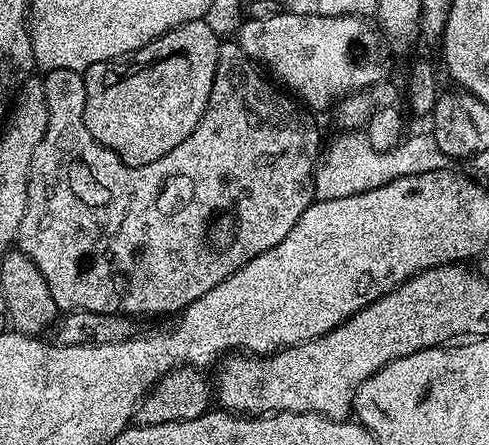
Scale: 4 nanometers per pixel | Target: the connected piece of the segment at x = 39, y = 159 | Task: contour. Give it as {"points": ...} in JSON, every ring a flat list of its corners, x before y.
{"points":[[227,42,219,45,219,61,217,62,217,74,213,78,213,90,209,94,209,106,205,110,205,114,201,118,201,122,193,130,193,134,189,138,185,138,185,142,181,142,181,146,177,146,173,150,169,150,169,154,165,154,165,158,157,158,157,162,146,164,140,168,130,168,128,164,123,163,123,159,119,157,113,150,109,150,105,146,101,146,93,138,93,134,89,134,89,130,85,126,85,82,83,81,82,72,74,72,73,70,53,70,46,73,42,77,45,86,45,102,49,106,49,126,45,130,45,138,41,138,41,146,37,146,37,150,33,150,33,162,31,163,31,173,29,174,29,182,27,183,27,205,25,206,25,214,21,218,21,226,19,227,19,235,17,237,18,251,23,252,37,266,37,270,41,270,41,278,45,278,45,282,49,286,49,294,53,294,53,302,59,307,60,313,68,312,100,312,101,314,113,314,118,312,122,315,132,318,143,316,163,316,166,312,170,314,178,314,184,308,190,306,193,302,197,302,197,298,201,298,201,294,209,294,209,290,213,290,213,286,217,286,221,282,225,282,225,278,229,278,237,270,241,270,241,266,245,266,253,258,257,258,261,254,265,254,265,250,269,250,273,246,277,246,277,242,281,242,281,238,285,238,285,234,289,234,289,230,293,230,293,226,297,226,297,218,301,218,301,214,305,214,305,210,315,200,315,169,317,161,321,156,321,143,319,144,319,128,315,125,315,120,310,111,298,99,292,98,286,91,280,90,266,75,262,76,258,72,260,69,240,50,238,43]]}

